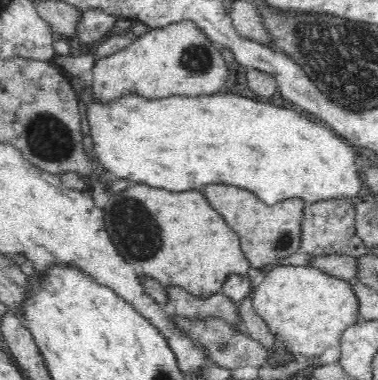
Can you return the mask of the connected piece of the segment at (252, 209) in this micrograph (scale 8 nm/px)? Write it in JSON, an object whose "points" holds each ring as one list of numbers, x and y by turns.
{"points":[[208,185,202,188,211,208,222,215,226,224,239,236,241,250,251,267,262,269,269,264,300,252,302,238,302,216,304,201,282,199,268,206,262,199,248,189,232,185]]}

